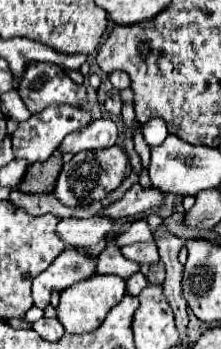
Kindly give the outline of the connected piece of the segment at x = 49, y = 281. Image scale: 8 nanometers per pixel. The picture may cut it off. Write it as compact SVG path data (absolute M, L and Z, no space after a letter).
M68 247L60 253L32 283L34 305L46 309L52 291L62 293L70 285L96 275L96 257L90 257L82 247Z

